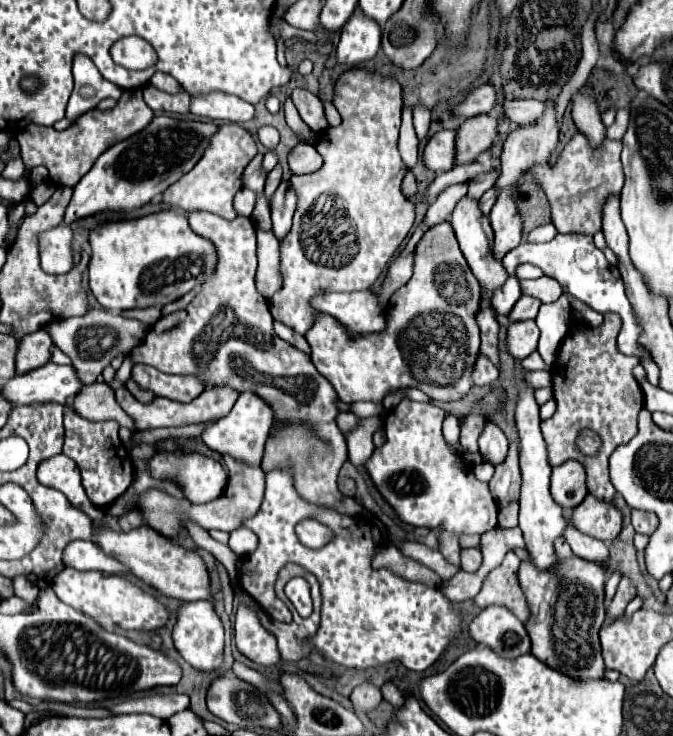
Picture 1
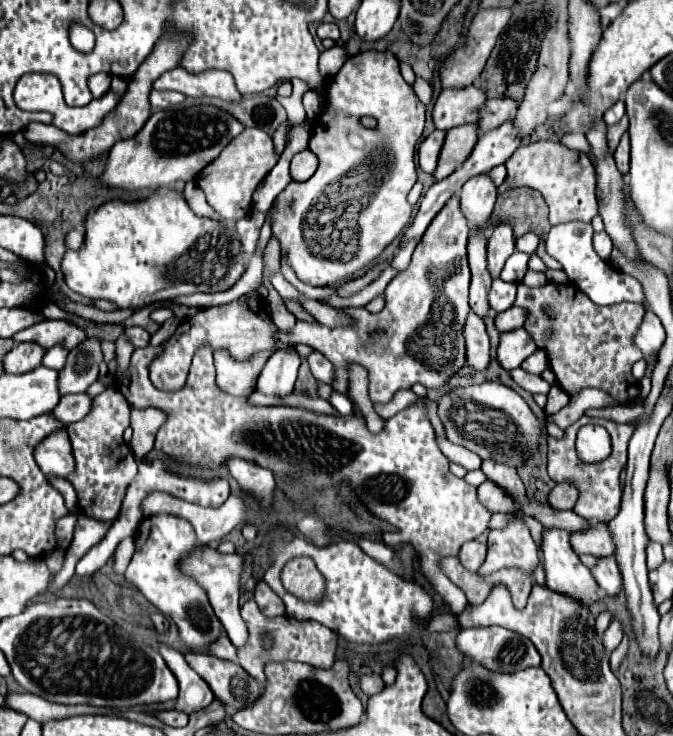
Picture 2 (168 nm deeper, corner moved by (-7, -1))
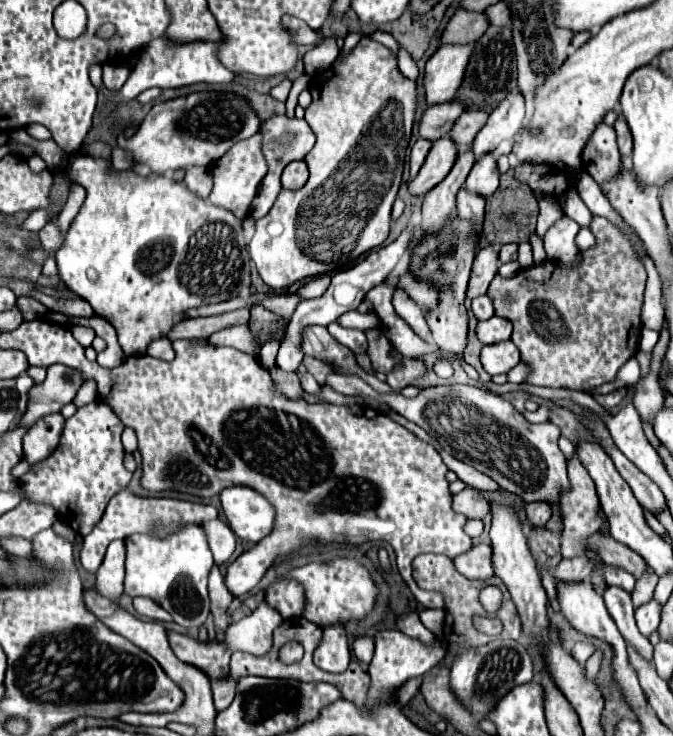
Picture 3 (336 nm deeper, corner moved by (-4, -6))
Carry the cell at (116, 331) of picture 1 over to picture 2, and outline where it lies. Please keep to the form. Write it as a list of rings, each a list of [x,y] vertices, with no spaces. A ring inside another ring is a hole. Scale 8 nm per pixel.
[[[87,335],[85,343],[77,347],[77,352],[69,352],[65,367],[59,371],[59,391],[67,393],[85,393],[87,387],[97,381],[99,365],[103,361],[101,337]],[[77,357],[77,365],[75,358]]]

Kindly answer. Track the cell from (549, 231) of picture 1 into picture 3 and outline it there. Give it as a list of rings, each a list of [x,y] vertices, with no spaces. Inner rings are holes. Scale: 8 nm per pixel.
[[[506,244],[506,246],[500,246],[500,250],[498,250],[498,260],[502,262],[502,264],[506,264],[506,262],[514,262],[516,258],[518,258],[518,244]]]

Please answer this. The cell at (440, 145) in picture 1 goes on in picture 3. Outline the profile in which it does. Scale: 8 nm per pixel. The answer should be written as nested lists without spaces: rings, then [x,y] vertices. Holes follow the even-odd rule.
[[[422,138],[412,146],[412,150],[410,150],[410,176],[412,178],[418,174],[420,166],[424,164],[424,160],[426,160],[426,156],[430,152],[430,146],[432,146],[432,142],[422,140]]]

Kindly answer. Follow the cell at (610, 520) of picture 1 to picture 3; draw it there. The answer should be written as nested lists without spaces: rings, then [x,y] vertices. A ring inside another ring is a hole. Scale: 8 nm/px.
[[[578,556],[572,560],[562,560],[554,572],[556,580],[570,580],[570,582],[578,582],[578,580],[590,580],[592,574],[592,562],[586,560],[586,556]]]

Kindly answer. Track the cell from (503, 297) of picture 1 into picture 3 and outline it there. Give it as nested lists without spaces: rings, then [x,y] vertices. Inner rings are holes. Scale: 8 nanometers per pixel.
[[[484,294],[484,296],[474,298],[470,308],[472,308],[472,312],[474,312],[474,316],[476,316],[478,320],[488,320],[488,318],[492,318],[492,316],[494,316],[492,302],[490,302],[490,298],[488,298],[486,294]]]

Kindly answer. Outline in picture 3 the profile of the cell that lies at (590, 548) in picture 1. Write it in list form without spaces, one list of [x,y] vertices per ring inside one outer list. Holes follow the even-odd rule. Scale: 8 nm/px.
[[[610,586],[604,594],[604,602],[606,602],[606,608],[610,612],[610,616],[614,618],[620,634],[624,636],[624,640],[638,648],[638,652],[642,652],[642,656],[646,656],[646,660],[652,662],[652,644],[648,642],[648,638],[644,638],[640,632],[638,632],[638,626],[636,626],[636,620],[634,620],[634,608],[632,608],[632,600],[630,600],[630,594],[624,592],[622,588],[614,588]]]

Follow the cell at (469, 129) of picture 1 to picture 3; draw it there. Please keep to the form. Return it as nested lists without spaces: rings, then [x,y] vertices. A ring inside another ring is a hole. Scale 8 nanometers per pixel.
[[[450,138],[436,140],[418,172],[418,176],[408,184],[408,192],[414,196],[422,196],[434,188],[434,184],[440,184],[444,176],[450,172],[458,156],[458,146]]]

